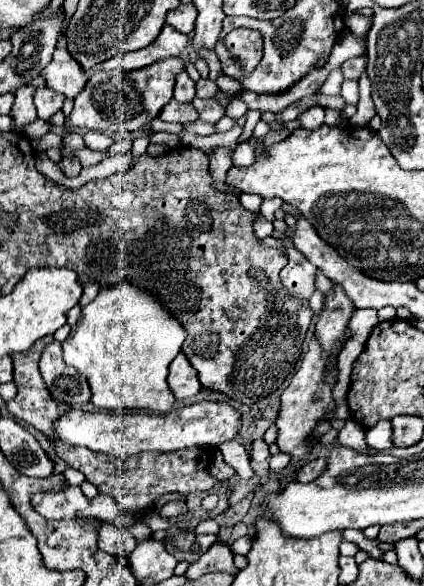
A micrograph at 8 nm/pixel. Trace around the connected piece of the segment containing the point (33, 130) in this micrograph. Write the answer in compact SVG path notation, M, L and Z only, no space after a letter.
M35 119L33 123L27 123L21 131L29 137L29 139L39 139L39 137L43 137L45 133L49 133L49 129L51 129L51 125L49 125L49 121L43 121L43 119Z

